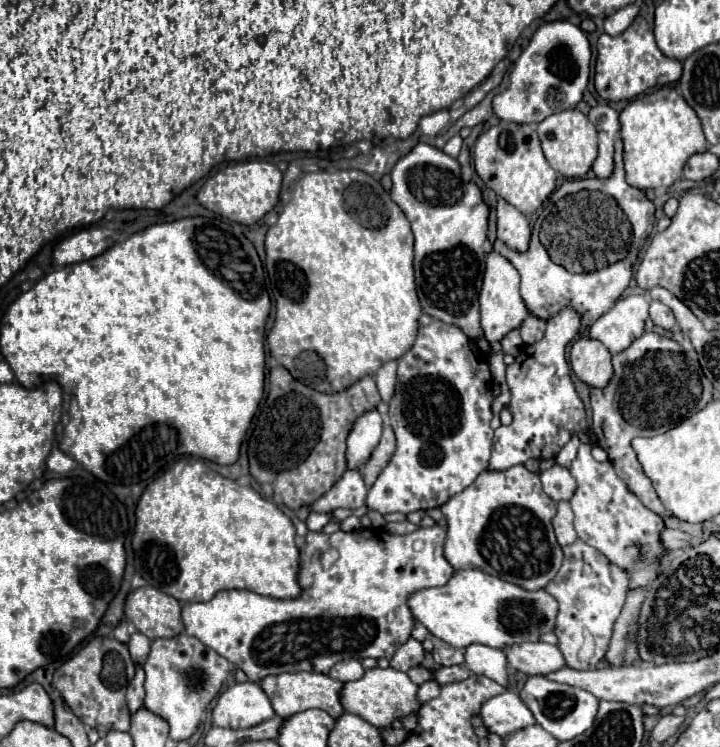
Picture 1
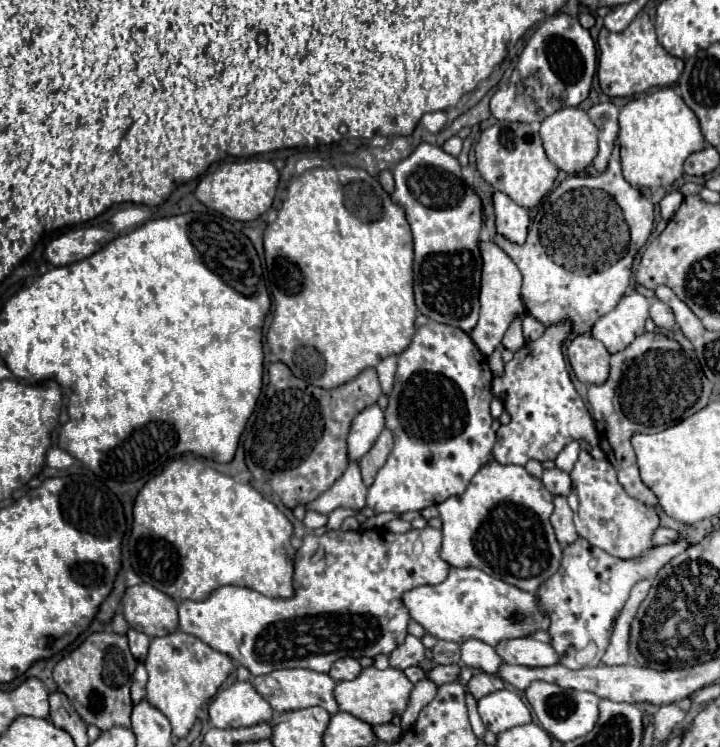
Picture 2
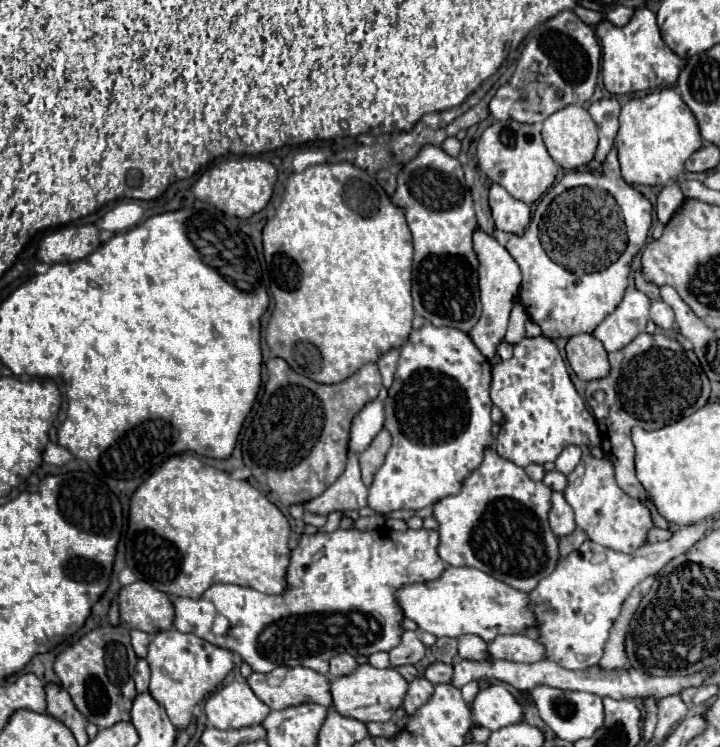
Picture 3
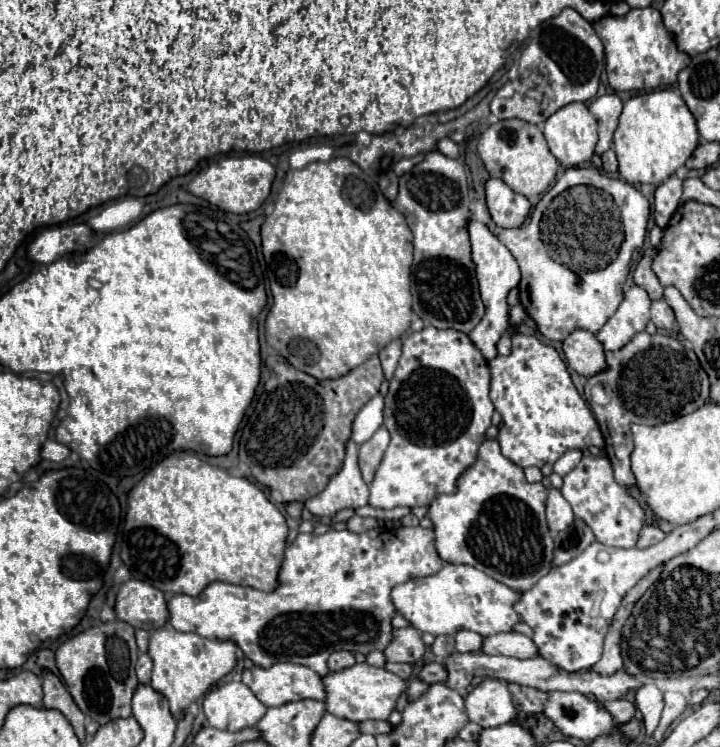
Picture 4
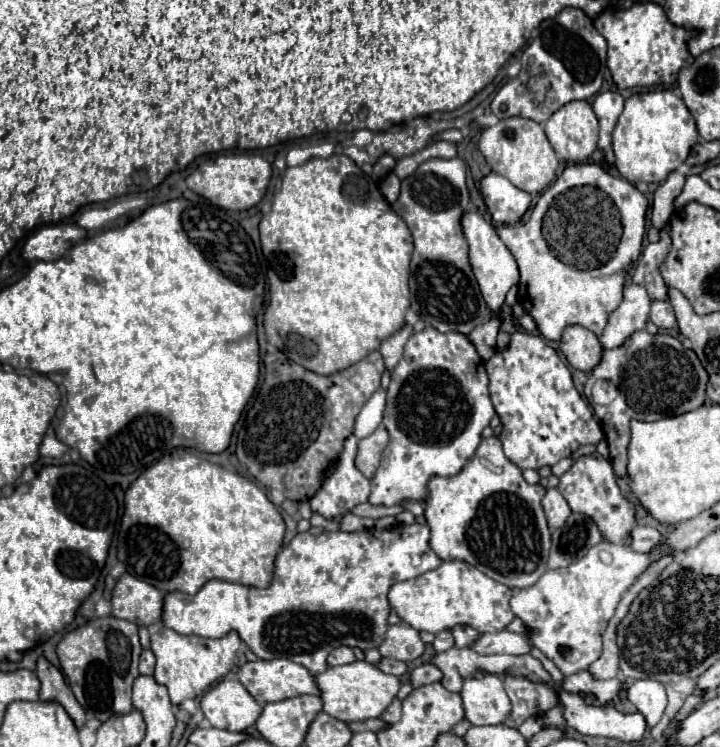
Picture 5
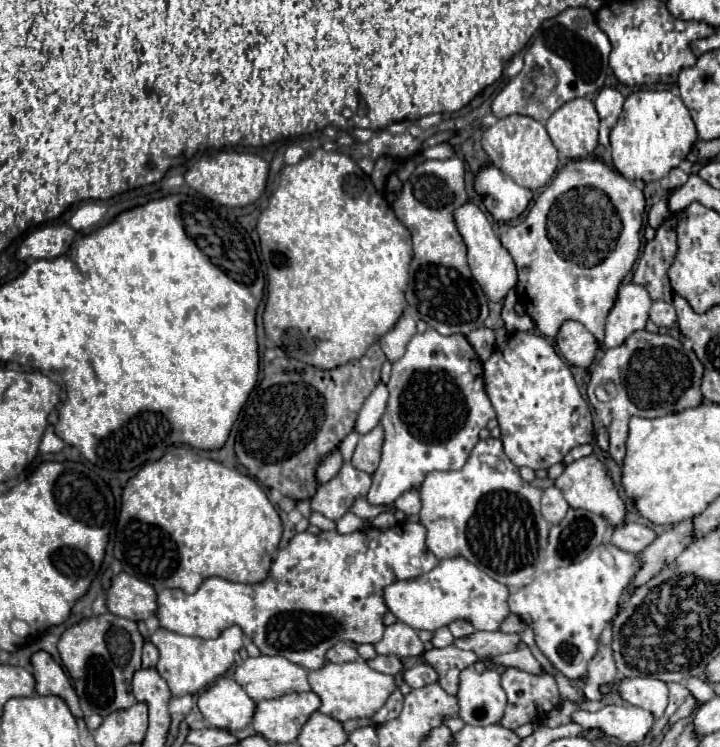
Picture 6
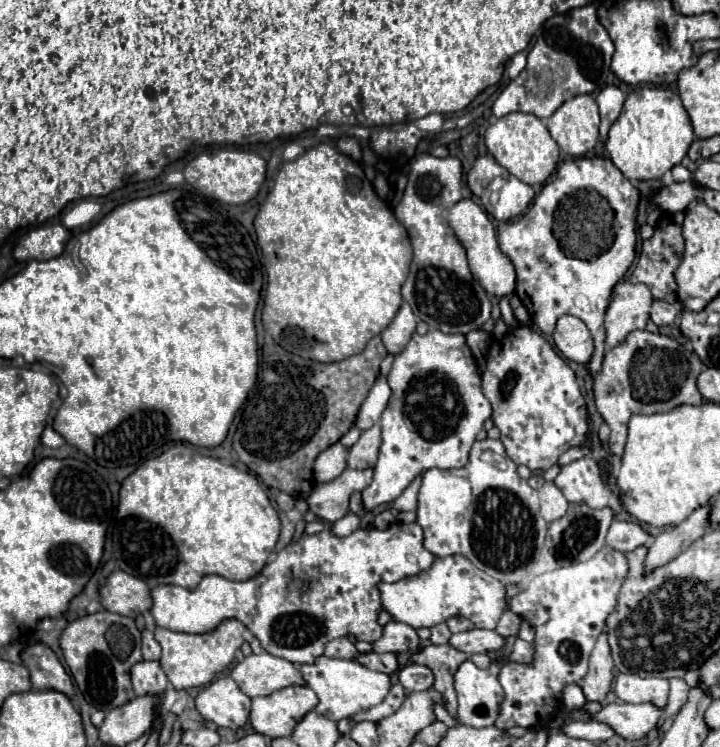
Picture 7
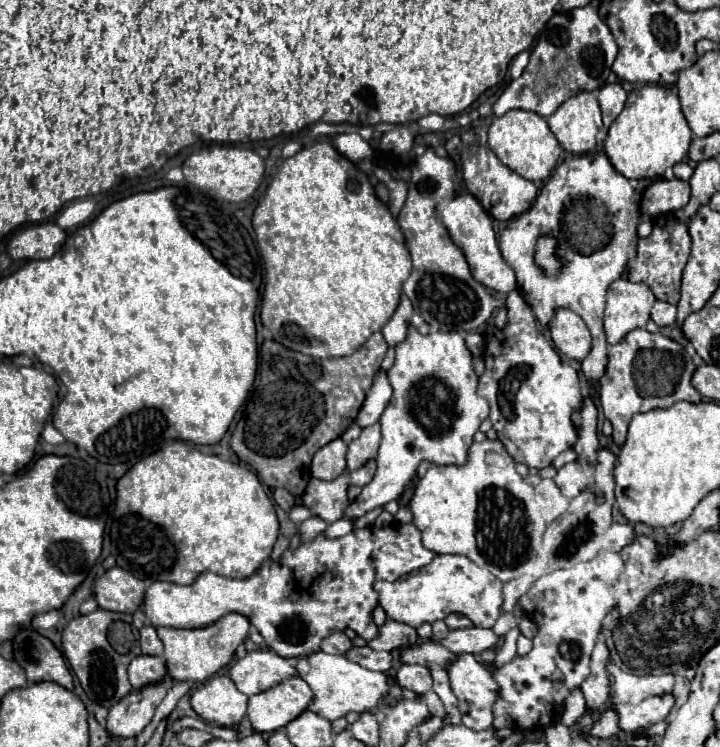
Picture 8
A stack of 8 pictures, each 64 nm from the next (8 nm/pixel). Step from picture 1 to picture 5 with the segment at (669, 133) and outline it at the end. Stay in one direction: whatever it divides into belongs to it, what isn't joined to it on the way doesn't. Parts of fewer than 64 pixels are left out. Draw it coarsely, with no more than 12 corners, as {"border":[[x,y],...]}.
{"border":[[672,90],[632,94],[612,134],[628,182],[662,182],[698,140]]}

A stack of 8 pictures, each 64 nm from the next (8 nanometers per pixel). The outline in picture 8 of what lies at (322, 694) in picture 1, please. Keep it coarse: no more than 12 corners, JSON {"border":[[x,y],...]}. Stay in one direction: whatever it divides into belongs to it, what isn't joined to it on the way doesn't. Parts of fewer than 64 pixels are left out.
{"border":[[270,650],[248,652],[230,668],[246,696],[290,676],[290,660]]}

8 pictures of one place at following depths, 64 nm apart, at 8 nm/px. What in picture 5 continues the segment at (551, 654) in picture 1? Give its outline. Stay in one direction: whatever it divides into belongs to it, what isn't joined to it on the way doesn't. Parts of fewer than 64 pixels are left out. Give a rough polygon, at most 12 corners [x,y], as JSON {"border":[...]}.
{"border":[[508,630],[480,634],[478,654],[530,652],[528,636]]}

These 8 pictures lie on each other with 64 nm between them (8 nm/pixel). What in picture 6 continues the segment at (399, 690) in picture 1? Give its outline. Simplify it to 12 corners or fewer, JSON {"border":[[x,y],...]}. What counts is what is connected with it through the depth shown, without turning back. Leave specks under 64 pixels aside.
{"border":[[364,660],[308,670],[320,712],[370,718],[396,688]]}

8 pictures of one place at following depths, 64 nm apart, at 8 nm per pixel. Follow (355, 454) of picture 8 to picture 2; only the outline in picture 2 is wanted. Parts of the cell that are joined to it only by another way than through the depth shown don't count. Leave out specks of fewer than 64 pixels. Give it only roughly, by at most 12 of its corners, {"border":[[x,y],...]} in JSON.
{"border":[[382,430],[358,464],[370,486],[392,450],[392,432]]}

